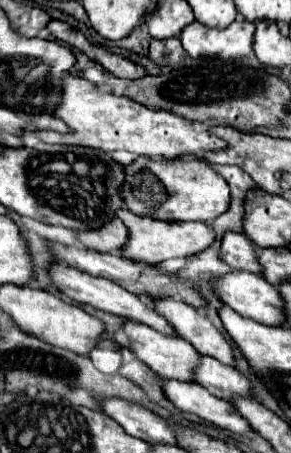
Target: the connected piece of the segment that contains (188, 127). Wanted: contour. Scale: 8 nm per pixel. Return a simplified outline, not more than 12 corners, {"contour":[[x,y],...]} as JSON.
{"contour":[[79,76],[53,112],[49,144],[177,158],[225,142]]}

